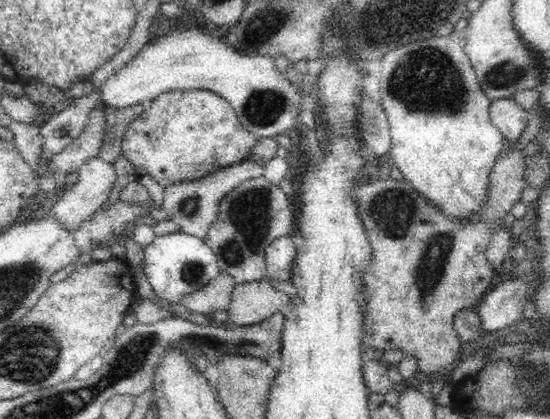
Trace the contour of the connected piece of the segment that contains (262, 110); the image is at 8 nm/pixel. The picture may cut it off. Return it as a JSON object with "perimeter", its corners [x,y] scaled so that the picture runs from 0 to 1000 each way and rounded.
{"perimeter":[[[360,57],[329,74],[309,74],[284,100],[265,105],[258,119],[229,148],[225,162],[200,177],[184,205],[185,248],[196,258],[233,258],[249,248],[269,248],[293,224],[313,217],[378,215],[400,227],[418,248],[429,270],[436,296],[455,317],[462,317],[469,334],[520,317],[538,301],[538,279],[549,258],[549,224],[542,217],[542,198],[527,203],[516,179],[509,179],[498,160],[491,136],[473,131],[447,131],[415,112],[404,93],[402,74],[373,69]]]}

